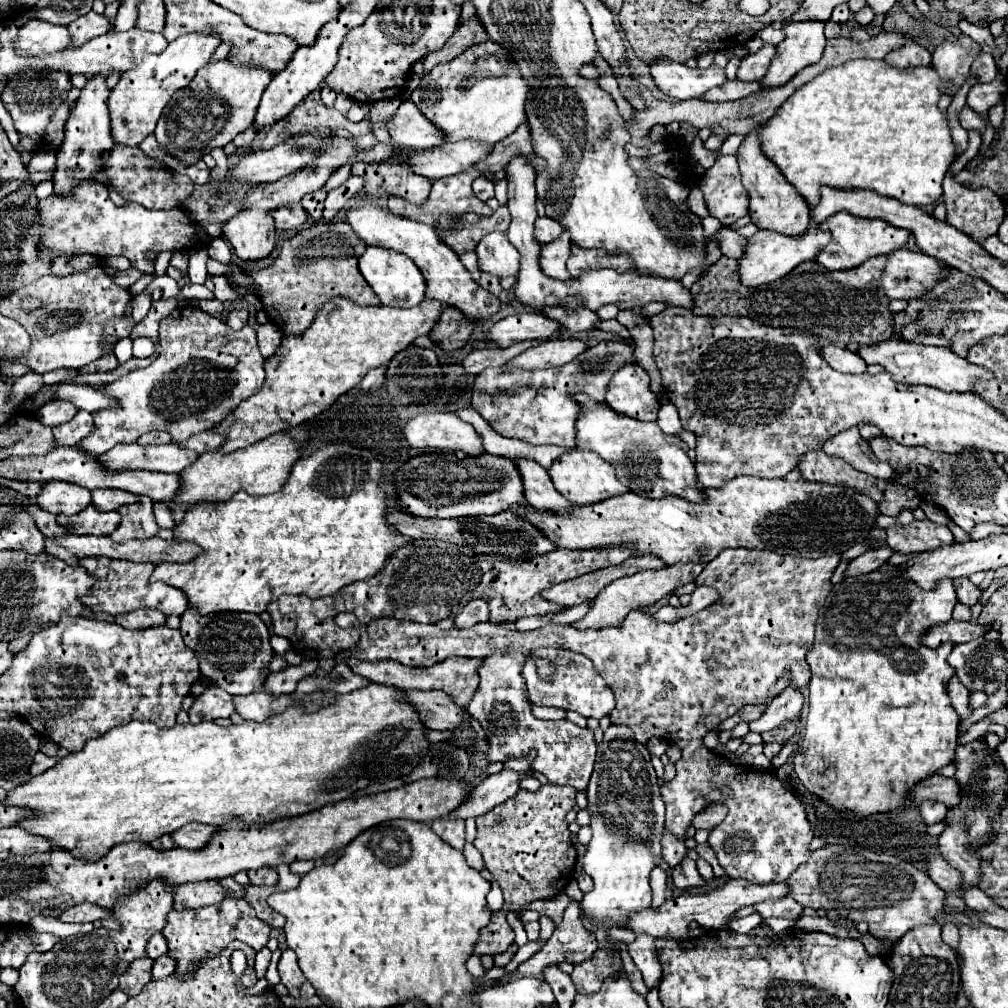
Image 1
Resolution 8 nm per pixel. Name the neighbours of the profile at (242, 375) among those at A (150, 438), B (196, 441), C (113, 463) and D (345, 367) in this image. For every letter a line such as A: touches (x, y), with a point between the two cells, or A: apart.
A: touches (157, 430)
B: touches (195, 434)
C: touches (116, 445)
D: touches (246, 398)

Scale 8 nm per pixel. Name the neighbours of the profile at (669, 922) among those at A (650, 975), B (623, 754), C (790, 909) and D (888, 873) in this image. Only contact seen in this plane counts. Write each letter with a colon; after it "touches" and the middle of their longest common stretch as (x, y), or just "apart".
A: touches (647, 934)
B: touches (629, 915)
C: touches (771, 899)
D: touches (790, 887)

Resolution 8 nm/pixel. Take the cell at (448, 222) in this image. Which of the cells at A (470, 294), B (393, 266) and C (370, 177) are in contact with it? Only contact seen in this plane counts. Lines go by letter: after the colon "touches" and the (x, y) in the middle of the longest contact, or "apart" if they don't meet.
A: touches (443, 242)
B: apart
C: apart

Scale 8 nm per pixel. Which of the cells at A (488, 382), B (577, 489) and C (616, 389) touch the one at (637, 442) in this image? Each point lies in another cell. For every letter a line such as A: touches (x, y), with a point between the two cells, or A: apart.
A: touches (579, 410)
B: touches (605, 462)
C: touches (627, 414)

